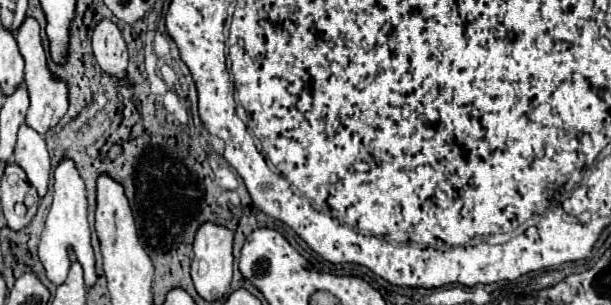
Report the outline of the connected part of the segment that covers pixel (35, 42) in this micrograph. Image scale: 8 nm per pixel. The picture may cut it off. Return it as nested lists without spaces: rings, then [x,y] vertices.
[[[26,18],[22,28],[18,28],[16,32],[16,42],[18,42],[18,50],[26,62],[24,68],[24,86],[28,90],[30,96],[30,108],[26,114],[26,126],[34,128],[38,134],[46,134],[50,128],[54,128],[60,118],[66,114],[68,110],[68,98],[66,98],[66,84],[58,82],[50,76],[50,70],[46,66],[46,52],[42,46],[42,38],[40,38],[40,26],[34,18]]]

